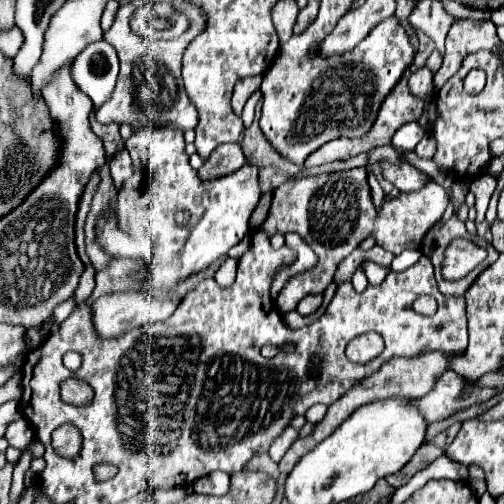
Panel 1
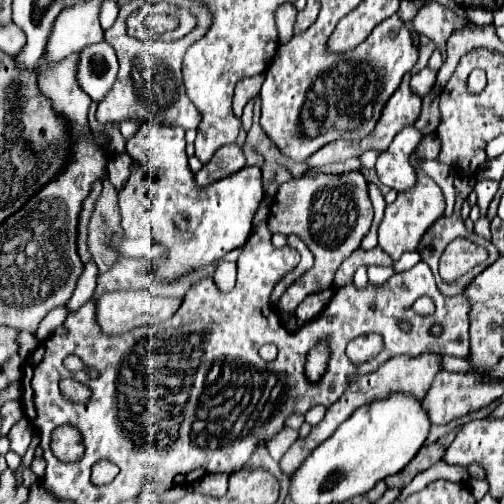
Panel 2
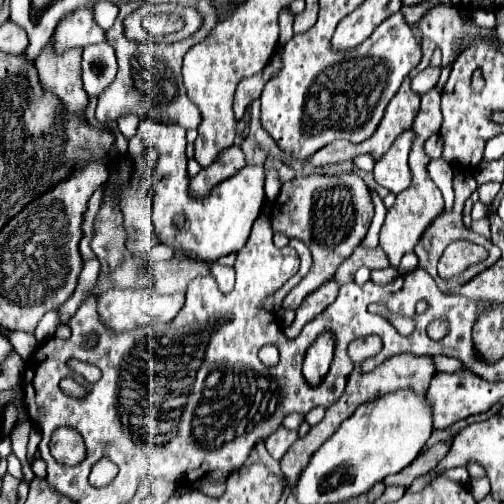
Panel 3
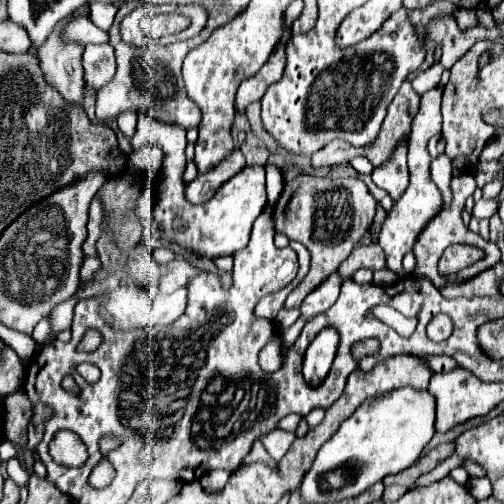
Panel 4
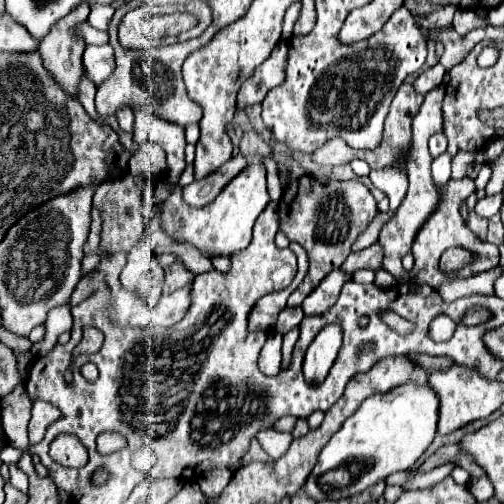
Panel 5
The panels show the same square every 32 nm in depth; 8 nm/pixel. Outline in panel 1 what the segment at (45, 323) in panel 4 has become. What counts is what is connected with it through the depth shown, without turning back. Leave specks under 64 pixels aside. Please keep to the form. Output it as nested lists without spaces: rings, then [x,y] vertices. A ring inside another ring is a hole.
[[[70,296],[64,304],[60,304],[60,306],[52,312],[52,316],[50,316],[50,318],[52,318],[56,324],[60,324],[60,322],[62,322],[62,320],[64,320],[72,310],[74,310],[74,302],[76,302],[76,300],[74,300],[74,296]]]

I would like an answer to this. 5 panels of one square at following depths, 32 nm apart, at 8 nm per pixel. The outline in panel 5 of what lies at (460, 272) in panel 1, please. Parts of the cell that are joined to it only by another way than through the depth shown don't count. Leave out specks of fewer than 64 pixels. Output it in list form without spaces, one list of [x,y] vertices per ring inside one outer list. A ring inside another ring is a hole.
[[[452,247],[442,254],[439,266],[444,272],[455,272],[466,266],[473,258],[474,255],[468,250]]]

